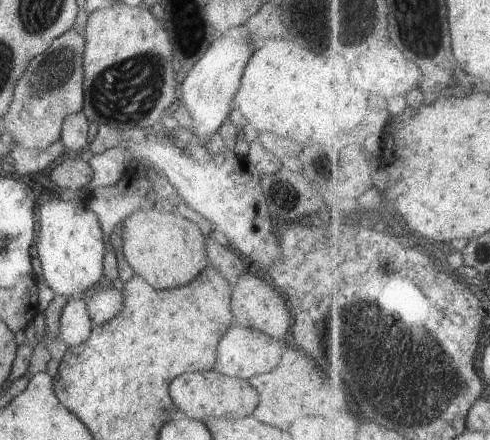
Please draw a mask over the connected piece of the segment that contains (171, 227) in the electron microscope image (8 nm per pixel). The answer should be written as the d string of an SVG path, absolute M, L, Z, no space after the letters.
M134 210L121 221L122 255L132 272L142 277L154 290L186 285L208 265L204 238L196 224L170 212Z

